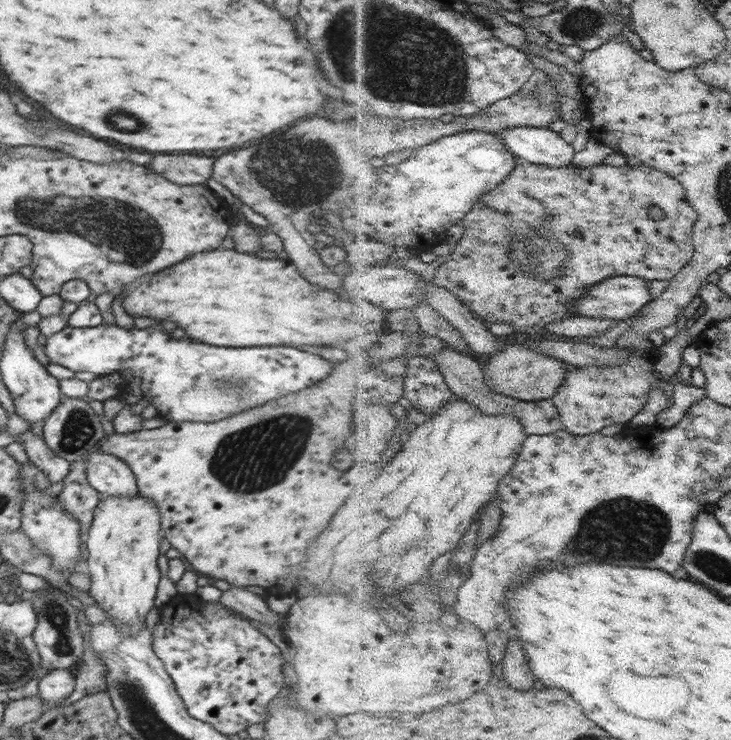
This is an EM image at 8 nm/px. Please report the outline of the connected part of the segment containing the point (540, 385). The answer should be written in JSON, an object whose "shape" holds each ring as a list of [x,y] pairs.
{"shape":[[[510,340],[506,349],[490,358],[486,366],[486,382],[503,396],[508,395],[525,401],[552,400],[565,384],[569,365],[562,359],[539,351],[530,345]]]}

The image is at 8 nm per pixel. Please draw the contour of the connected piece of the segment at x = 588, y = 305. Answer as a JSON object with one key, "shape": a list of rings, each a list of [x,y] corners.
{"shape":[[[618,275],[603,280],[575,302],[578,315],[615,321],[632,318],[654,302],[651,282],[645,278]]]}

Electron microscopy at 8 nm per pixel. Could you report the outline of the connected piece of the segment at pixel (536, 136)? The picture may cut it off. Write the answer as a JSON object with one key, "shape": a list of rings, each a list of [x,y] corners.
{"shape":[[[518,127],[499,136],[514,155],[538,165],[570,167],[576,156],[572,143],[547,127]]]}

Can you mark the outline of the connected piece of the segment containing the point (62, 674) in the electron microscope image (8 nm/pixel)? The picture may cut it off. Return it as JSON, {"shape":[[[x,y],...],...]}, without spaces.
{"shape":[[[69,669],[49,670],[42,675],[38,688],[43,701],[58,706],[75,689],[75,677]]]}

